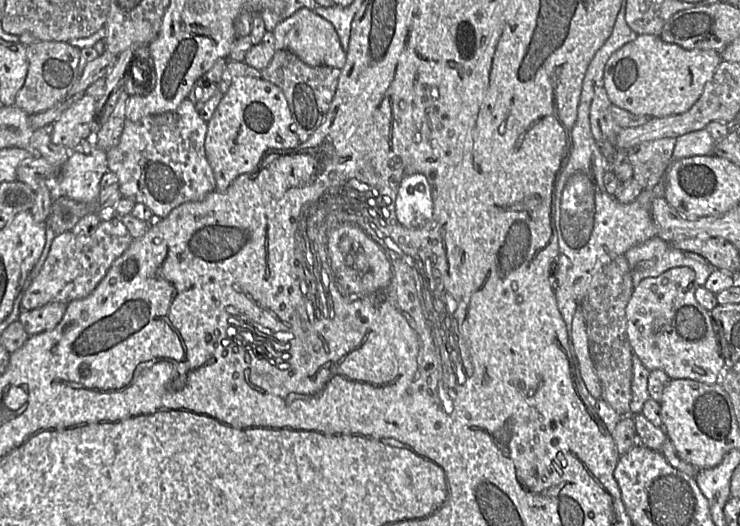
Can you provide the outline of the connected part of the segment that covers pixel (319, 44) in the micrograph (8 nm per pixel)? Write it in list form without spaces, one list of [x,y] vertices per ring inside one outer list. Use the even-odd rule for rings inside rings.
[[[301,8],[292,16],[280,22],[272,33],[275,51],[291,51],[302,62],[311,67],[328,66],[342,69],[345,65],[346,52],[341,46],[334,26],[312,10]]]

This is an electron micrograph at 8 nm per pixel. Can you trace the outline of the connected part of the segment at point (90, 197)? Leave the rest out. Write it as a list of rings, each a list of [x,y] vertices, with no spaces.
[[[94,146],[89,154],[75,149],[52,182],[53,200],[67,197],[87,204],[96,204],[100,194],[100,181],[108,171],[106,152]]]

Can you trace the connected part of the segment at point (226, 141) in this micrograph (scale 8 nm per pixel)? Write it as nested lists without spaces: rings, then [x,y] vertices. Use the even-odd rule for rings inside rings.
[[[236,78],[207,122],[204,146],[216,181],[215,190],[225,192],[237,177],[254,171],[269,151],[293,149],[298,144],[282,90],[262,78]]]

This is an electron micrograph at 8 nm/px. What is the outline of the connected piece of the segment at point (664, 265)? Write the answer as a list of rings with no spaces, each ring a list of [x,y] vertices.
[[[655,236],[632,247],[625,253],[630,266],[634,288],[647,277],[656,277],[675,267],[690,267],[695,272],[698,286],[703,286],[713,269],[687,256],[670,242]]]

